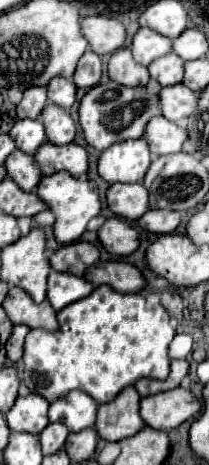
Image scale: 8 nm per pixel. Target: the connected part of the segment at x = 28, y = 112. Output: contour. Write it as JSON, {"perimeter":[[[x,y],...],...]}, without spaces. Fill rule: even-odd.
{"perimeter":[[[30,87],[24,91],[24,97],[16,107],[16,115],[18,119],[38,119],[46,103],[46,87]]]}

